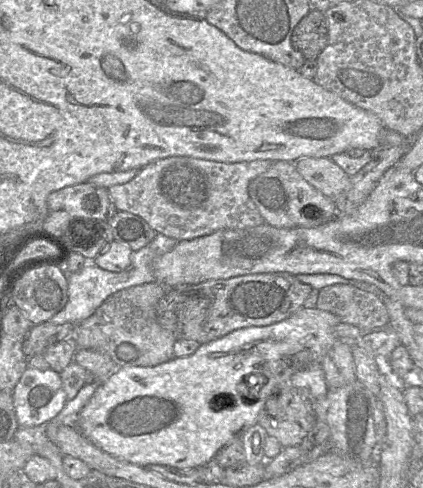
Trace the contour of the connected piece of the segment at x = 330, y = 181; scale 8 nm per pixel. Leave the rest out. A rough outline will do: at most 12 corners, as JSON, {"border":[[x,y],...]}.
{"border":[[304,157],[298,173],[335,200],[350,182],[330,157]]}

